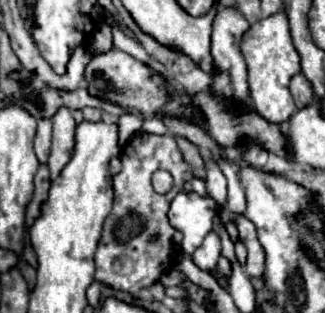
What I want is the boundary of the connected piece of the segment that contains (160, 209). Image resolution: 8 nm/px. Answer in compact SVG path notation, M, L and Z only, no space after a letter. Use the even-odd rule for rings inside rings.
M138 131L122 149L120 153L122 159L122 171L118 175L112 177L112 187L114 187L114 207L110 211L110 215L104 221L104 233L96 251L96 281L110 285L114 289L120 291L128 291L128 293L138 293L146 287L150 287L152 283L156 283L160 279L160 275L164 271L170 269L172 265L172 235L174 235L174 227L168 223L168 207L170 201L174 199L176 193L180 193L184 189L184 183L190 181L194 175L190 171L190 163L186 163L182 159L182 151L178 151L178 143L174 135L150 135L146 131ZM156 169L166 169L172 173L174 177L174 187L172 191L168 191L166 195L158 195L152 189L152 173Z

